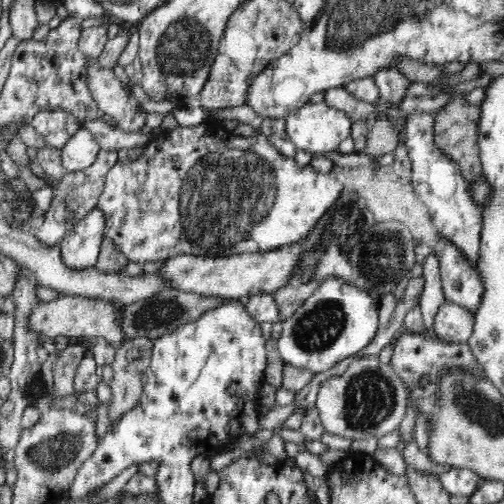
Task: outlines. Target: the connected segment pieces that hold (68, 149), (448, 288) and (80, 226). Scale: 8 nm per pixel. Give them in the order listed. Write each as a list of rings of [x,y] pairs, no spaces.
[[[80,128],[61,148],[61,163],[68,173],[88,168],[95,161],[100,148],[94,135],[89,130]]]
[[[440,238],[434,252],[440,262],[440,277],[446,301],[454,301],[474,313],[483,293],[478,270],[446,238]]]
[[[96,208],[69,230],[59,243],[64,265],[74,271],[97,267],[102,242],[105,240],[106,217]]]

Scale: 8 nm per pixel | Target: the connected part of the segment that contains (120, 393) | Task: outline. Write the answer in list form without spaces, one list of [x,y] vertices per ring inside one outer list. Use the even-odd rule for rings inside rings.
[[[139,336],[126,339],[115,350],[116,356],[111,364],[113,378],[109,383],[111,400],[108,404],[109,420],[112,424],[117,423],[119,417],[138,404],[143,392],[140,376],[150,366],[154,341]]]

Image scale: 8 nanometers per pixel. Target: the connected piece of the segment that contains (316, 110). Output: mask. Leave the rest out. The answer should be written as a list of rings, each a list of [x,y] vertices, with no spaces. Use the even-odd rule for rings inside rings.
[[[308,102],[304,106],[289,112],[284,119],[286,132],[296,148],[311,153],[321,152],[323,155],[330,150],[337,150],[340,143],[351,136],[353,124],[353,117],[347,115],[342,109],[334,108],[326,102]]]

